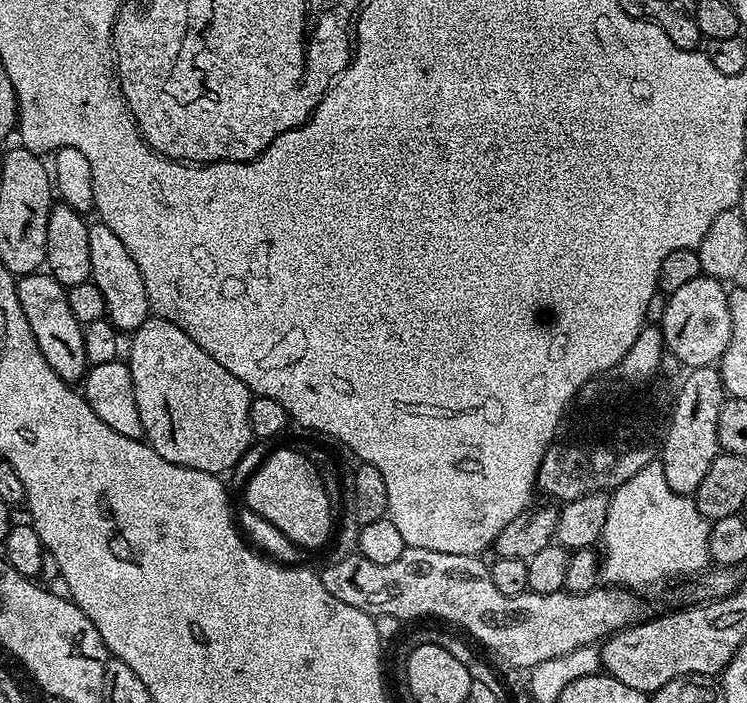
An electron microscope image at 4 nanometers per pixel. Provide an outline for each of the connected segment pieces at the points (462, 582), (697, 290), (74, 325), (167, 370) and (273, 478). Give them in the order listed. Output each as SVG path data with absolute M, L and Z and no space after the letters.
M405 547L402 558L396 559L394 562L386 562L386 566L378 566L378 562L370 562L365 556L353 554L353 556L344 556L341 560L336 560L333 564L328 564L324 568L324 572L319 573L322 586L326 586L326 590L330 590L330 594L334 594L334 598L338 598L338 602L346 602L346 606L354 606L354 610L362 610L368 616L373 618L377 616L393 616L395 620L407 622L407 620L420 620L423 616L433 616L436 620L445 620L448 624L457 624L461 628L461 633L469 632L474 639L480 644L485 644L490 651L496 656L501 656L508 664L513 664L516 668L525 668L531 670L537 668L542 662L550 662L556 660L560 656L570 654L579 648L586 648L595 645L597 642L603 641L614 632L620 631L621 628L627 628L631 625L638 624L642 620L649 619L653 615L652 608L640 596L635 596L635 591L629 590L624 586L611 586L612 588L604 588L598 586L589 592L565 592L563 590L554 594L538 594L537 592L523 592L517 596L507 596L500 593L495 588L494 582L490 582L490 567L487 563L483 564L480 556L467 556L466 554L446 554L438 550L426 550L425 548L409 548Z
M701 274L665 299L668 301L658 321L660 333L664 335L664 347L688 364L689 369L715 365L726 350L726 342L730 342L728 293L729 289L721 281Z
M41 270L19 277L16 280L16 293L22 314L26 314L30 330L34 330L38 350L42 350L42 358L50 362L50 370L54 370L54 374L58 374L58 378L65 380L69 386L83 381L90 365L86 358L84 330L70 308L68 289L62 287L47 271Z
M152 314L149 315L146 322L142 322L142 326L138 326L135 332L131 333L130 340L132 345L126 348L126 363L130 370L130 378L134 386L134 402L138 402L138 414L142 417L142 426L144 427L144 440L154 449L159 456L166 462L177 464L183 468L190 470L202 470L213 474L225 474L244 455L248 452L248 447L254 444L252 435L252 427L250 426L250 402L252 401L252 393L237 376L230 374L230 370L226 370L226 366L221 366L219 362L214 362L214 358L210 358L210 354L206 354L206 350L202 350L202 346L198 346L198 342L194 342L194 338L190 338L190 334L186 334L173 320L163 320L162 317Z
M292 448L270 453L257 466L244 488L244 500L248 510L272 522L300 549L320 548L332 536L334 505L326 494L326 486L322 486L322 478L311 459Z

